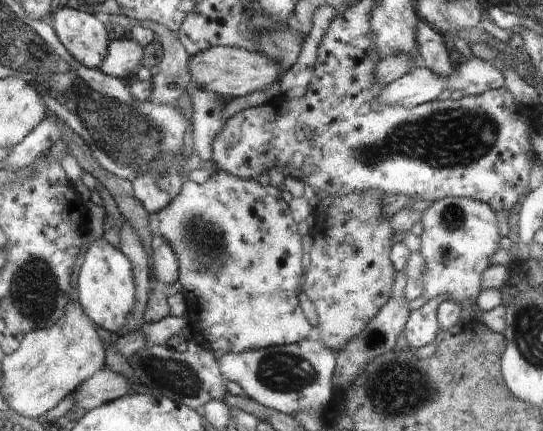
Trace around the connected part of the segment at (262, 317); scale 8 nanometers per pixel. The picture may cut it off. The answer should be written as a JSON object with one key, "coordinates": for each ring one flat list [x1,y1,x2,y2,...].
{"coordinates":[[214,172,202,184,197,184,190,179,183,182,182,191,179,192,178,197,170,205,167,205,167,208,163,208,162,211,148,214,147,219,151,235,157,234,159,237,163,237,169,245,173,246,173,251,177,255,177,263,179,263,179,283,183,287,182,292,191,292,197,297,199,303,199,317,197,317,199,318,199,328,201,334,210,342,211,351,216,358,221,357,221,355,227,355,227,353,238,354,258,350,261,347,294,344,300,342,301,339,305,339,311,333,313,327,303,317,303,311,301,311,301,306,297,301,299,281,301,281,301,275,303,275,303,269,301,269,301,257,303,257,301,235,297,231,297,225,295,225,295,220,291,215,291,211,289,211,289,205,281,197,279,187,271,186,271,184,262,185,255,179,239,179,238,177,233,177,230,173]]}

